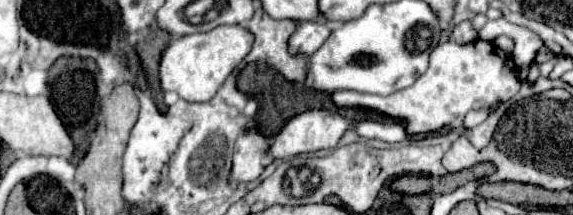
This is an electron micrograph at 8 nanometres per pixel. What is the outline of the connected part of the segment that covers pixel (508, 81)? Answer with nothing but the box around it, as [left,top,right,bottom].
[332,40,520,134]

